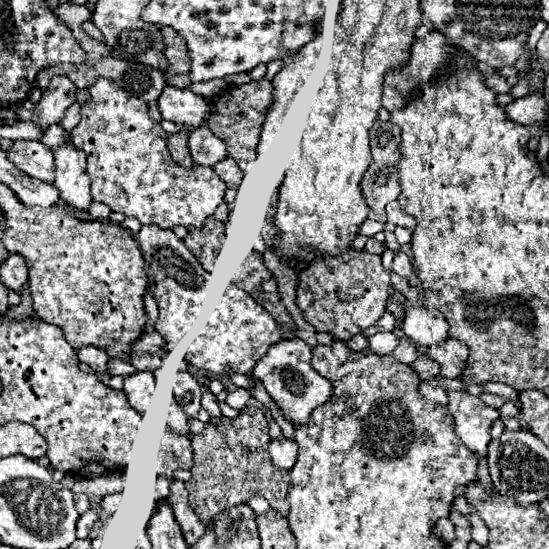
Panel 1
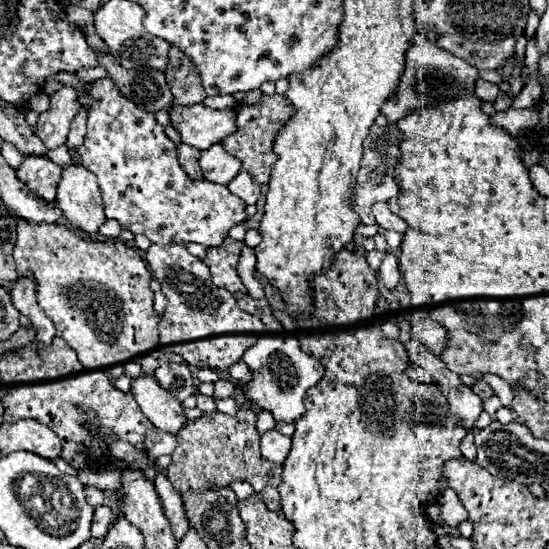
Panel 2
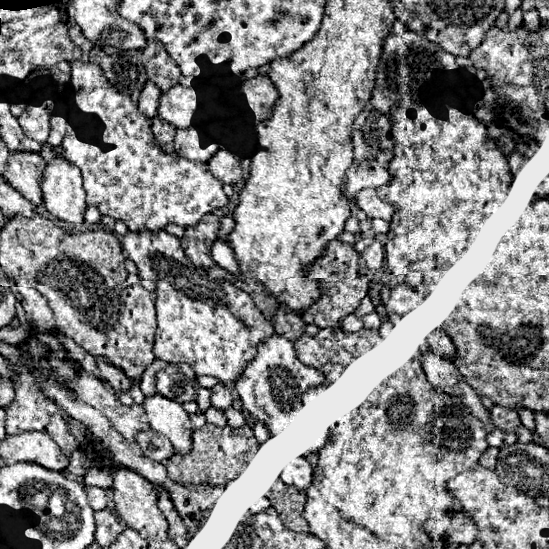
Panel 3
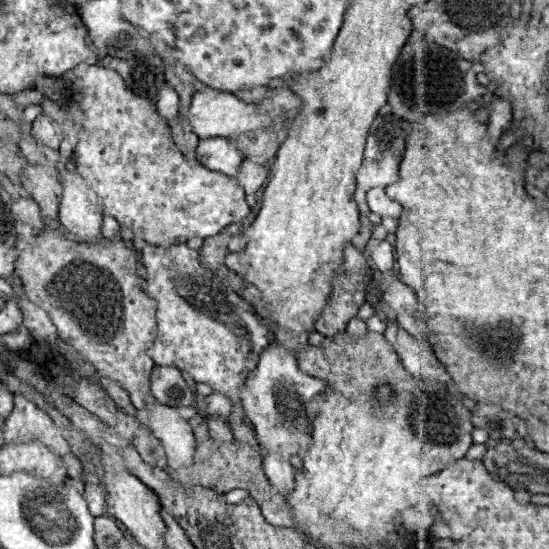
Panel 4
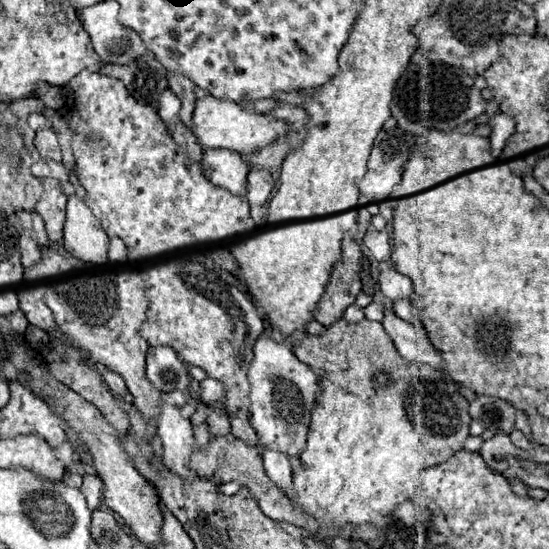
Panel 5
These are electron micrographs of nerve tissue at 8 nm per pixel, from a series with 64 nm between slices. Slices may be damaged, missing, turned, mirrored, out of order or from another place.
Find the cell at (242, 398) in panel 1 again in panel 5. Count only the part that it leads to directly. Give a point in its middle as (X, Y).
(211, 392)

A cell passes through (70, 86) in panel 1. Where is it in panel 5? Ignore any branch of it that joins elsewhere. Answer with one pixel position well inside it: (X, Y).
(47, 141)

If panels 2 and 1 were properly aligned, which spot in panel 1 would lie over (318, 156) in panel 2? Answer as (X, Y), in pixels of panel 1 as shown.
(327, 153)

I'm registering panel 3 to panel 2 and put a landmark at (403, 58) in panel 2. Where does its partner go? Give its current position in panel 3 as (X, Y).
(384, 44)

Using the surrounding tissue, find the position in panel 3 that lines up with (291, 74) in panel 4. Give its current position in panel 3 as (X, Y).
(271, 65)

